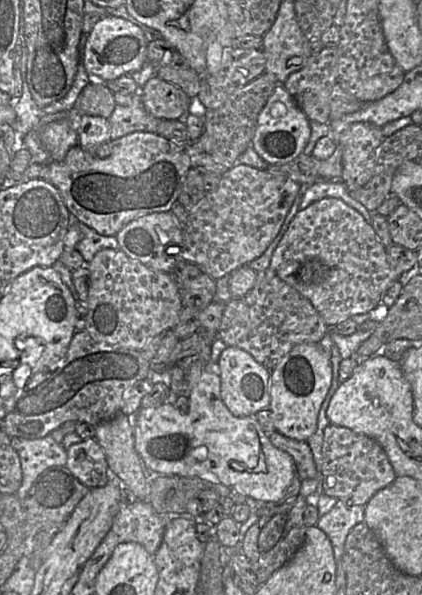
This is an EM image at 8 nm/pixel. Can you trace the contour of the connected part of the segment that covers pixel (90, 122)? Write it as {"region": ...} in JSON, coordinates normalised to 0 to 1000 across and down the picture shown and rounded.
{"region":[[[192,193],[180,202],[185,245],[235,266],[263,257],[263,222],[256,200],[230,195]]]}

